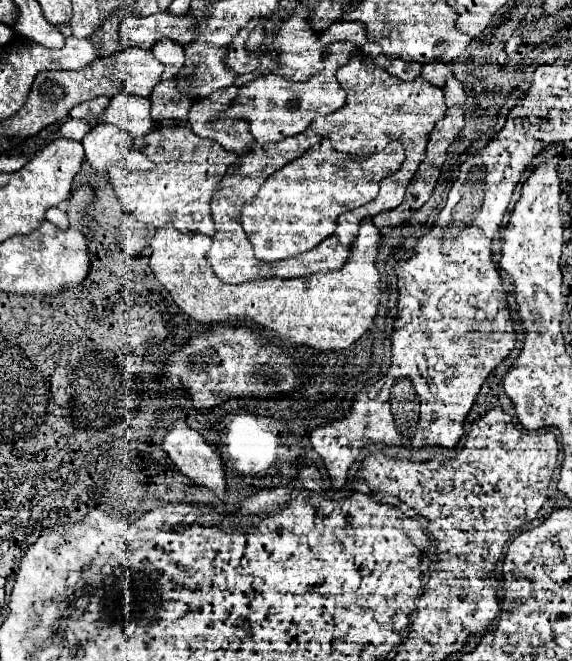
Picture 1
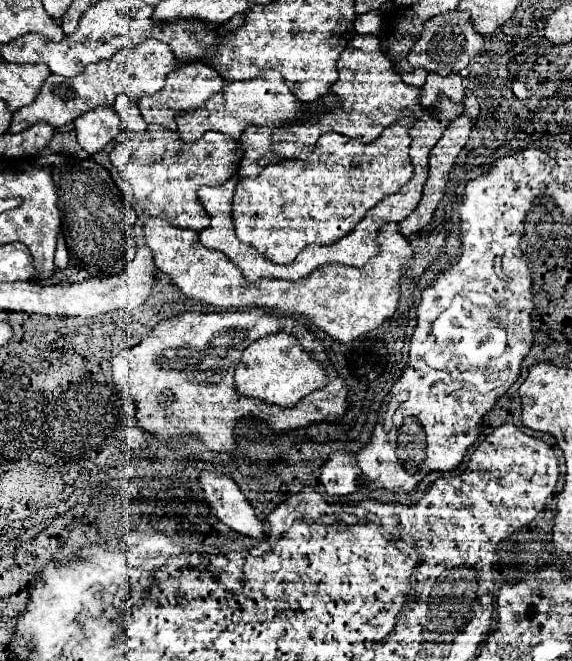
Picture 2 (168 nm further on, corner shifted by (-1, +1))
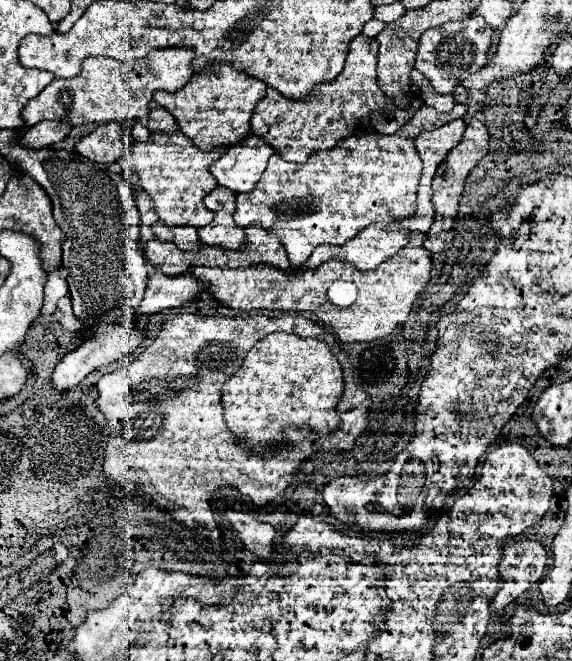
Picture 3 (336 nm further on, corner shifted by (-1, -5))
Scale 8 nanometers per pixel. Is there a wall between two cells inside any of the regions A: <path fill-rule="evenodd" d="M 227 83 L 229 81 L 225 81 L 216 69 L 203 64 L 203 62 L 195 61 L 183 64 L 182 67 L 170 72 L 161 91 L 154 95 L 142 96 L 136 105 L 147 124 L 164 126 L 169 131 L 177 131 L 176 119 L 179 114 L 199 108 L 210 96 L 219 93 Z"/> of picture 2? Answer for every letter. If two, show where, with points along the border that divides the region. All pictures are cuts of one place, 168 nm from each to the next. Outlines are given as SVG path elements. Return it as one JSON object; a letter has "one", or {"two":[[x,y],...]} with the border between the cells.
{"A":"one"}

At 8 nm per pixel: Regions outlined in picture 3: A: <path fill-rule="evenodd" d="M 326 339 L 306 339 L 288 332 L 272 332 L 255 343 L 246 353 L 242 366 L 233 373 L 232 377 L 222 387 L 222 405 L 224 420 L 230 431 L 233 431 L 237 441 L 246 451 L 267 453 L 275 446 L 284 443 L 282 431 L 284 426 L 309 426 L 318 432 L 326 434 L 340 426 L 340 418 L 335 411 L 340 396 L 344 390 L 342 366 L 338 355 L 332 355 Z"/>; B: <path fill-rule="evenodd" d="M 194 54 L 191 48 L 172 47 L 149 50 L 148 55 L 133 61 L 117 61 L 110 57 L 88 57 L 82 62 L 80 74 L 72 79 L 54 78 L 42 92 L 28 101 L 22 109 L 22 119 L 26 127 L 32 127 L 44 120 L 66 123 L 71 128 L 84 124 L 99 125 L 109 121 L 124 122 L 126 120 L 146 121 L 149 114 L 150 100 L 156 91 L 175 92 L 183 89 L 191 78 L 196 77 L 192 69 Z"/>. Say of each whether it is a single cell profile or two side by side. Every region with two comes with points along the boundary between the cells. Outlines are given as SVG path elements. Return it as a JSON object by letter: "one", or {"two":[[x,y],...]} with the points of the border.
{"A":"one","B":"one"}

